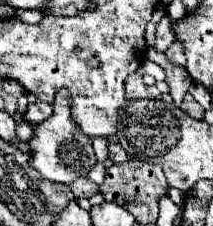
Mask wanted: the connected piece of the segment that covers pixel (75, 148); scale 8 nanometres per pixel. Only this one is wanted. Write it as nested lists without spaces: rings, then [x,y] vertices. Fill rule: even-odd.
[[[60,90],[52,102],[54,112],[48,120],[38,124],[36,134],[30,138],[32,148],[32,166],[46,180],[56,180],[64,184],[72,184],[78,176],[86,176],[90,168],[96,164],[96,156],[92,150],[92,138],[88,138],[70,118],[70,98],[68,90]]]

